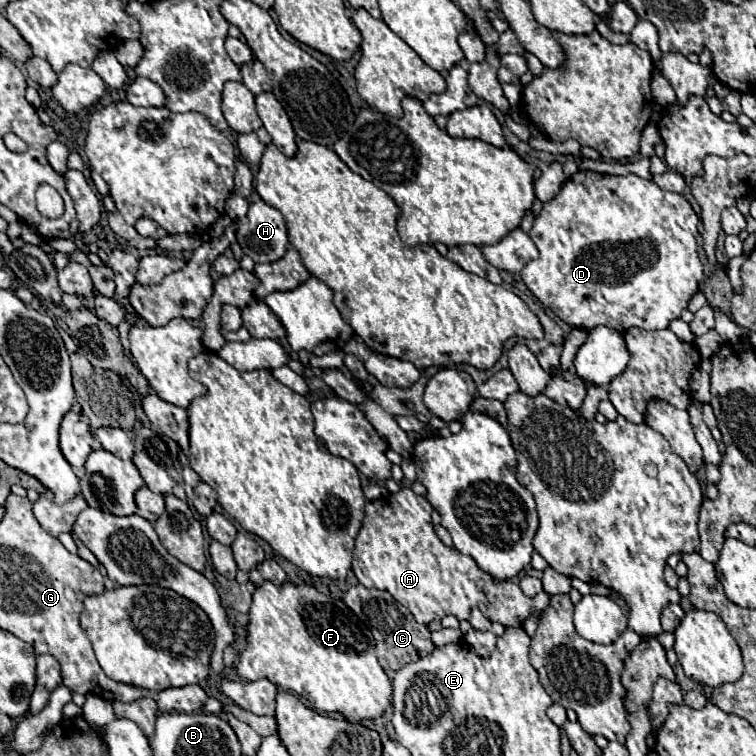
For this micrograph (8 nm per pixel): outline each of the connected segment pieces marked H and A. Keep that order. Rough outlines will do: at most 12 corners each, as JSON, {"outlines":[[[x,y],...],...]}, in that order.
{"outlines":[[[257,201],[239,219],[237,241],[255,263],[287,251],[287,221]],[[409,487],[367,501],[353,573],[423,625],[547,607],[433,531]]]}

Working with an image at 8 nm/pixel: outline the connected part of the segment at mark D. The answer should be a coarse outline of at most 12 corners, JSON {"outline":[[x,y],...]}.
{"outline":[[577,171],[535,219],[531,293],[571,327],[667,329],[699,217]]}

